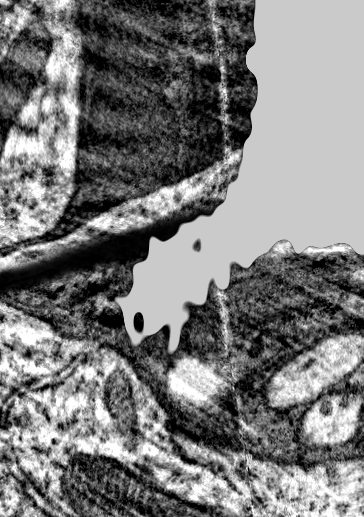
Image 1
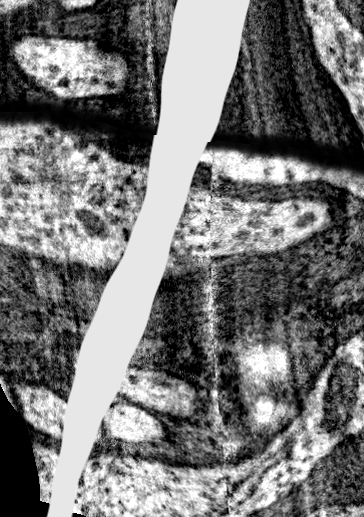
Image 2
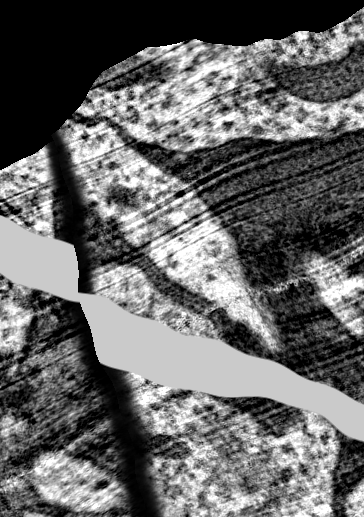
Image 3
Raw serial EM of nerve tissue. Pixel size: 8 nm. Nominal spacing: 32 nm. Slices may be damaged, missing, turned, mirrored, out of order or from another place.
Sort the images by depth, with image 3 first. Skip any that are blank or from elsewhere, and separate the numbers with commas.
3, 2, 1

